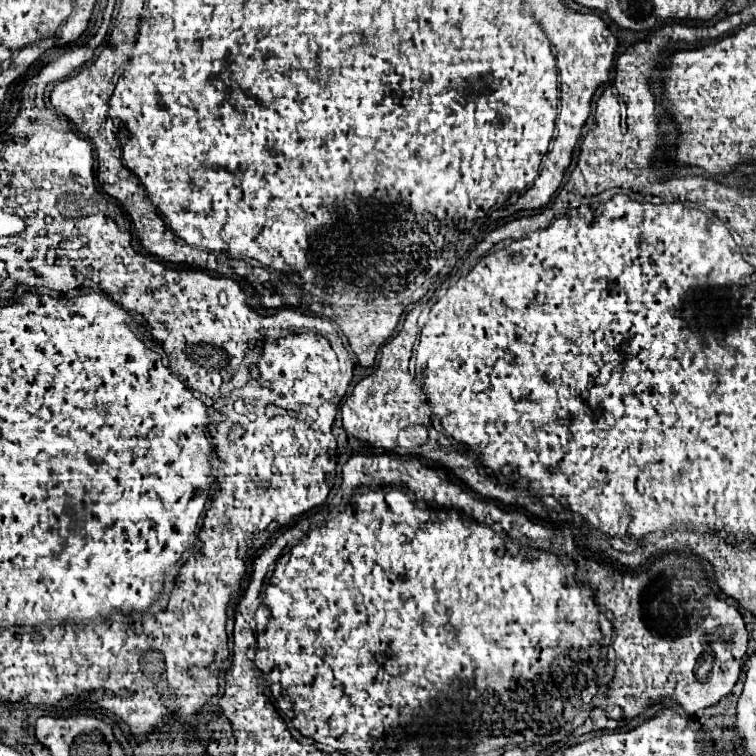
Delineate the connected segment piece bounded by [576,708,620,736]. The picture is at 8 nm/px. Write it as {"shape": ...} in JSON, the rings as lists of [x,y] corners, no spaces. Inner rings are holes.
{"shape":[[[592,708],[590,710],[590,720],[586,720],[578,730],[576,736],[588,734],[588,732],[596,732],[596,730],[616,730],[620,726],[620,722],[608,718],[606,712],[602,712],[600,708]]]}

